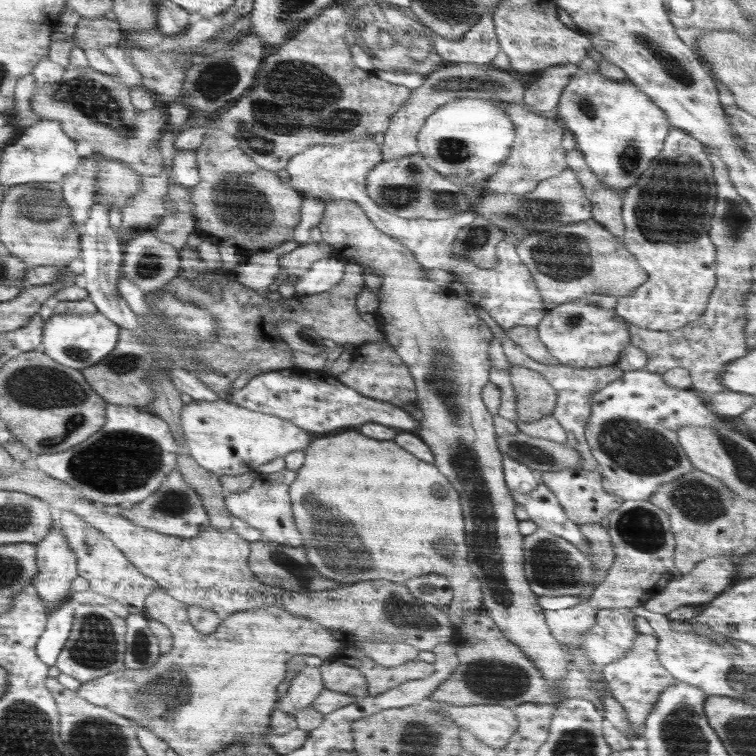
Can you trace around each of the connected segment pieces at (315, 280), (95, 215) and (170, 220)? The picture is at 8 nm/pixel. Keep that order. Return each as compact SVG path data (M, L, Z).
M329 257L314 263L295 283L295 296L315 295L334 288L344 276L344 262Z
M98 201L90 207L87 221L81 226L80 251L82 250L82 270L81 285L88 291L90 299L108 320L111 320L121 329L125 328L130 332L142 333L143 328L139 325L137 316L131 311L128 303L121 297L117 287L118 279L122 276L123 248L122 242L114 230L110 228L108 222L109 210L105 204Z
M178 211L174 214L165 214L158 224L160 226L154 230L154 232L158 232L158 238L170 243L176 250L176 254L180 254L180 256L187 247L188 234L197 231L195 218L191 214Z

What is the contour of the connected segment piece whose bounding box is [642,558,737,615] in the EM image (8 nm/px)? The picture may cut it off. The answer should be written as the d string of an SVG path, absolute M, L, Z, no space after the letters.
M707 558L699 562L689 575L682 575L677 579L672 579L665 587L661 587L659 594L652 597L643 604L642 608L646 608L648 612L654 614L668 615L681 606L702 605L710 603L714 598L718 597L720 592L724 592L730 584L730 580L734 579L734 572L737 566L735 562L728 562L724 558Z

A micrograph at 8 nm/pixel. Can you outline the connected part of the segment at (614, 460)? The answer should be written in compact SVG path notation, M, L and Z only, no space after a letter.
M645 368L623 372L620 378L601 389L592 396L591 415L585 426L585 437L599 466L603 489L624 501L648 500L660 486L688 474L693 469L679 443L679 428L690 424L714 426L722 421L722 416L717 415L692 388L682 390L668 386L661 374L648 372Z

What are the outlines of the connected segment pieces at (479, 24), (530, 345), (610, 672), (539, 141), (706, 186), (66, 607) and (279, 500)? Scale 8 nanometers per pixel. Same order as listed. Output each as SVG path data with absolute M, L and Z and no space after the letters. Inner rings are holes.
M486 11L458 40L450 40L436 34L433 36L433 50L443 58L443 64L492 63L500 50L493 13Z
M515 326L506 330L505 334L518 344L532 360L547 365L559 365L559 360L551 355L545 344L542 344L535 326Z
M642 629L634 641L630 652L612 664L602 666L603 678L612 691L612 696L626 711L630 727L634 731L643 729L647 716L658 702L659 696L677 681L669 674L658 660L658 638L648 629Z
M505 103L504 112L510 114L510 120L514 126L514 146L510 158L500 166L500 170L490 176L486 182L485 192L514 192L514 194L525 195L532 192L540 180L546 180L550 176L558 176L564 168L564 148L562 148L562 134L564 130L552 119L544 118L540 114L532 114L532 111L519 103Z
M671 128L664 140L662 151L652 160L650 168L640 176L634 188L623 192L622 214L625 231L621 239L626 252L630 252L647 272L647 279L628 296L617 297L614 310L618 316L634 326L653 331L675 331L700 318L707 307L709 296L717 283L716 248L714 243L708 240L710 218L717 201L717 185L712 174L713 167L708 160L708 152L702 152L702 144L698 140L694 140L692 135L686 134L680 128Z
M70 598L60 608L51 610L47 614L45 633L41 636L36 651L37 656L48 667L56 665L60 651L68 641L72 631L72 621L74 621L74 606L76 604Z
M284 469L272 474L259 475L252 486L244 492L227 493L224 499L225 509L233 517L244 520L246 524L263 532L263 540L277 542L291 547L303 544L301 532L294 524L289 486L295 481L297 471Z

